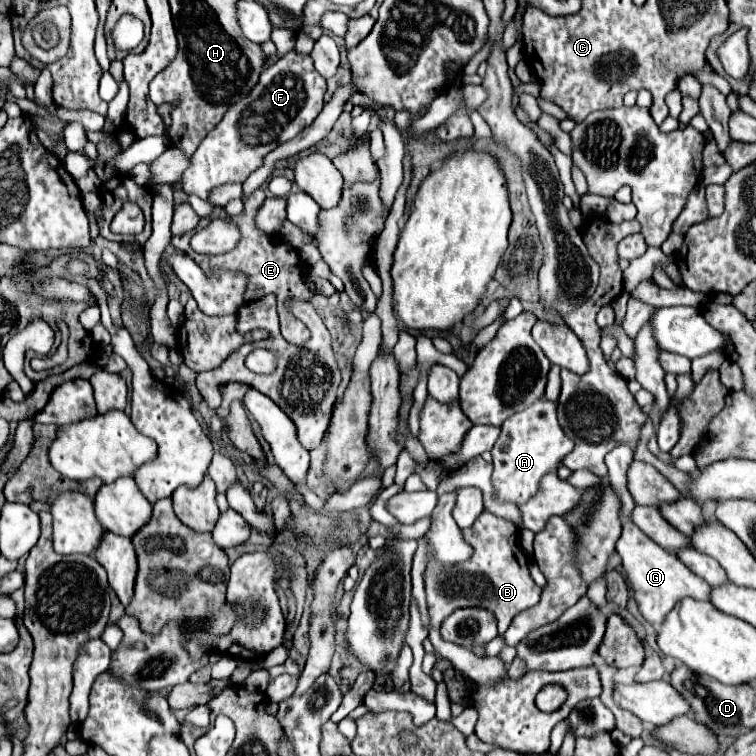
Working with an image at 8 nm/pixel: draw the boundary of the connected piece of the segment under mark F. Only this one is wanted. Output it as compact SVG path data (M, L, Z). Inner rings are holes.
M289 51L277 63L261 73L259 83L239 103L231 105L223 121L207 133L183 173L183 191L209 201L215 187L225 183L243 183L277 145L293 139L309 127L323 109L325 79L315 71L311 57Z

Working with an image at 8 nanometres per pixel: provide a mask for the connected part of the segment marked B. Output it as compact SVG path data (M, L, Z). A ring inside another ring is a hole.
M483 511L479 519L463 531L463 539L473 547L473 555L451 567L439 567L435 563L435 557L431 555L427 569L423 573L425 577L425 593L427 593L427 611L431 619L429 629L429 641L433 643L433 653L427 653L423 659L423 671L431 675L431 669L439 657L443 657L443 651L447 649L447 641L441 639L439 627L443 619L447 619L455 609L459 607L487 607L495 613L499 621L499 633L507 631L511 619L539 603L541 587L535 585L528 569L528 558L519 547L519 531L511 521L505 521L501 517L495 517L489 511Z

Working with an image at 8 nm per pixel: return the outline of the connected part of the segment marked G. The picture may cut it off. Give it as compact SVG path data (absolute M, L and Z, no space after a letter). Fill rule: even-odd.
M623 511L619 517L623 519L623 535L617 541L617 553L621 555L621 565L625 569L627 581L631 583L631 587L635 591L635 599L639 603L639 611L653 627L661 627L661 623L665 621L667 613L683 597L709 601L711 587L707 587L707 583L703 579L699 579L693 571L689 571L679 561L677 555L671 555L669 551L661 549L655 541L647 539L647 535L643 535L639 531L639 527L635 527L635 523L631 523L631 515L629 513Z

